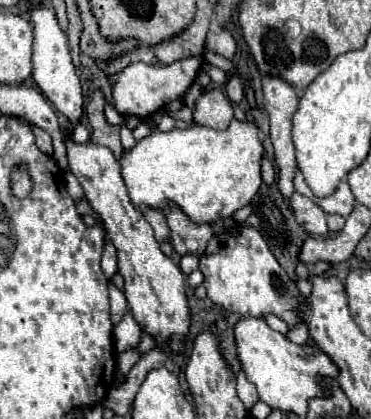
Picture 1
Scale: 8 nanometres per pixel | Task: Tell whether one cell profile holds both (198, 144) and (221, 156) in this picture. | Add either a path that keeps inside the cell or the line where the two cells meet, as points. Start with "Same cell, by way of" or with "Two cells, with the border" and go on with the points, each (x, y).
Same cell, by way of (209, 152)

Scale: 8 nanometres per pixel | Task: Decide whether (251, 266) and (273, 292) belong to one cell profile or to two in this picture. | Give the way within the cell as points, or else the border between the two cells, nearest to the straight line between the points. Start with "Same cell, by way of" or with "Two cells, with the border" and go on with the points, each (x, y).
Same cell, by way of (260, 280)

